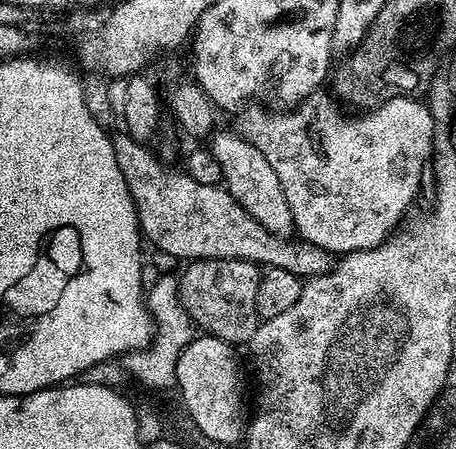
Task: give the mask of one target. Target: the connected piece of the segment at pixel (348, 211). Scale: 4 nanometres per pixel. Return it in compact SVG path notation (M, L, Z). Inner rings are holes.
M314 94L296 109L285 109L285 112L246 106L240 112L239 131L259 149L259 153L263 153L263 157L267 157L271 169L275 169L275 177L279 177L279 185L283 185L283 193L287 193L296 234L311 245L319 245L334 256L344 257L353 251L378 247L398 230L421 187L421 178L424 175L426 178L433 154L435 124L428 106L422 100L420 103L417 97L400 95L398 99L388 99L364 114L353 116L344 115L328 94L321 94Z

